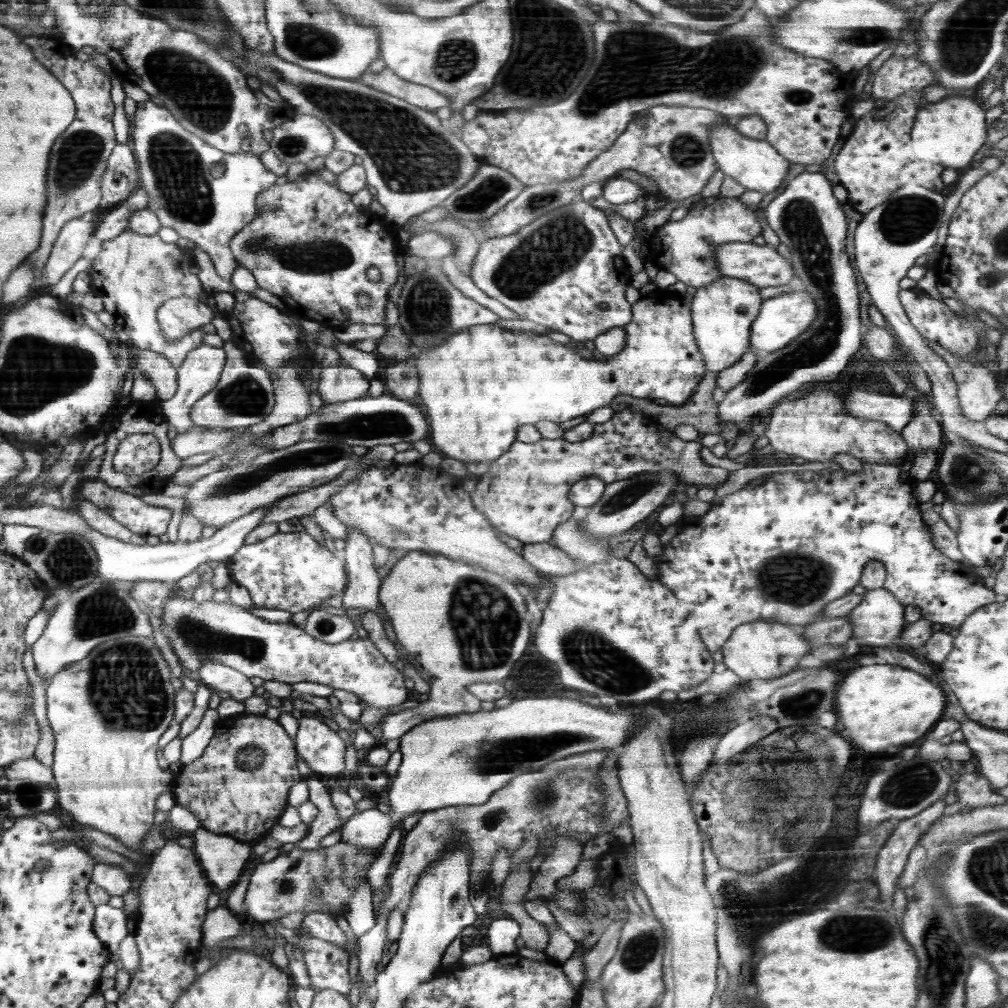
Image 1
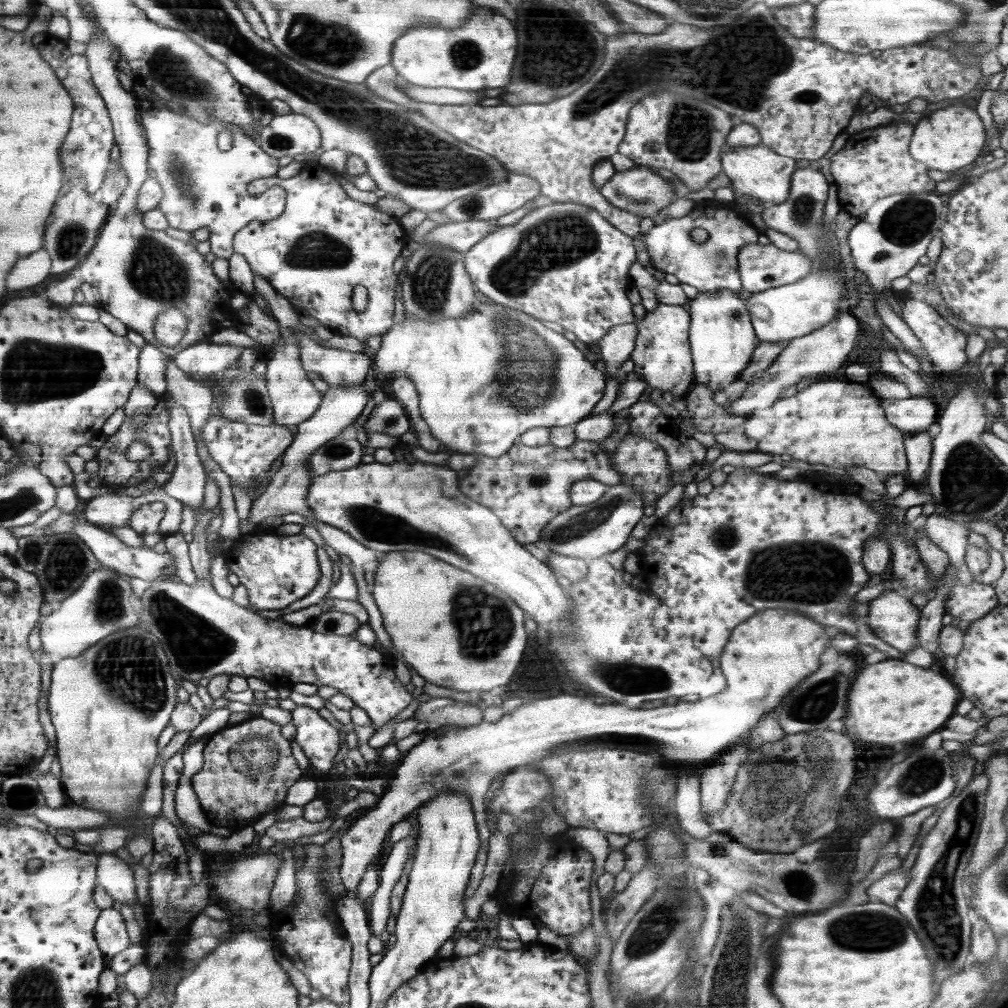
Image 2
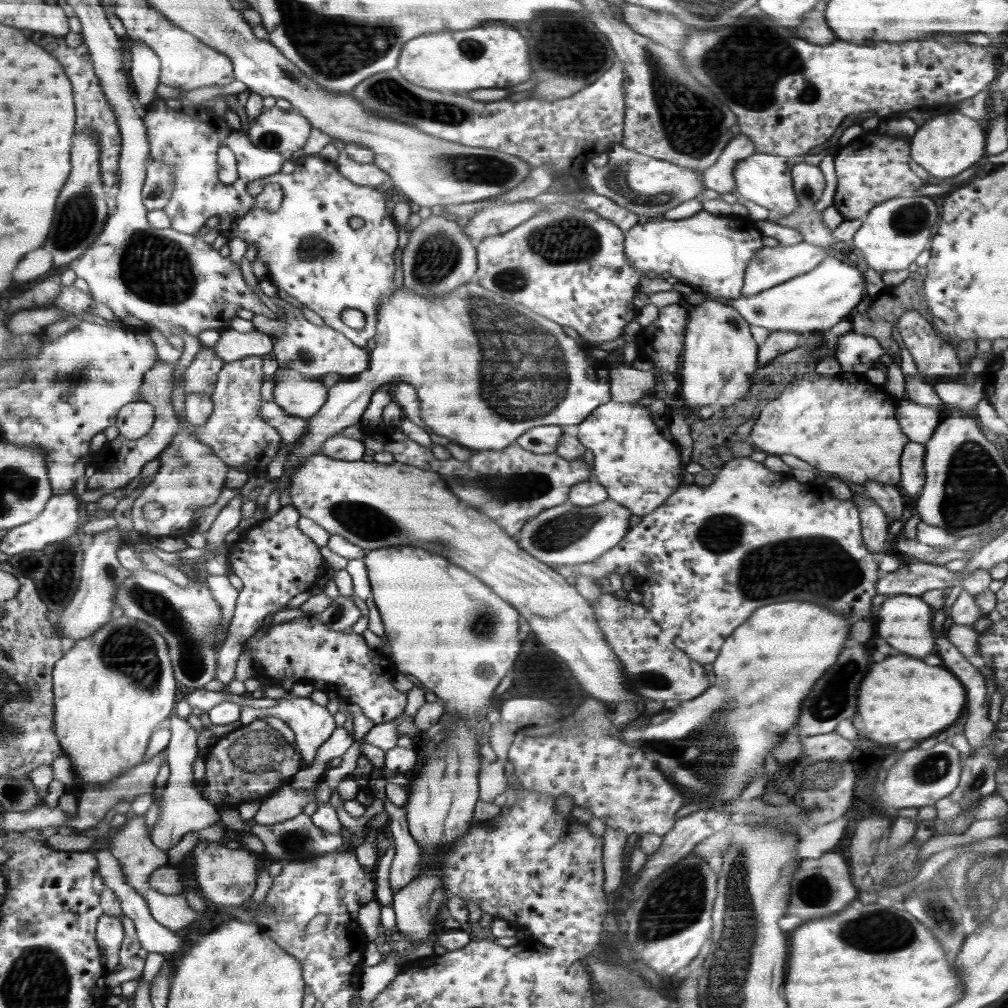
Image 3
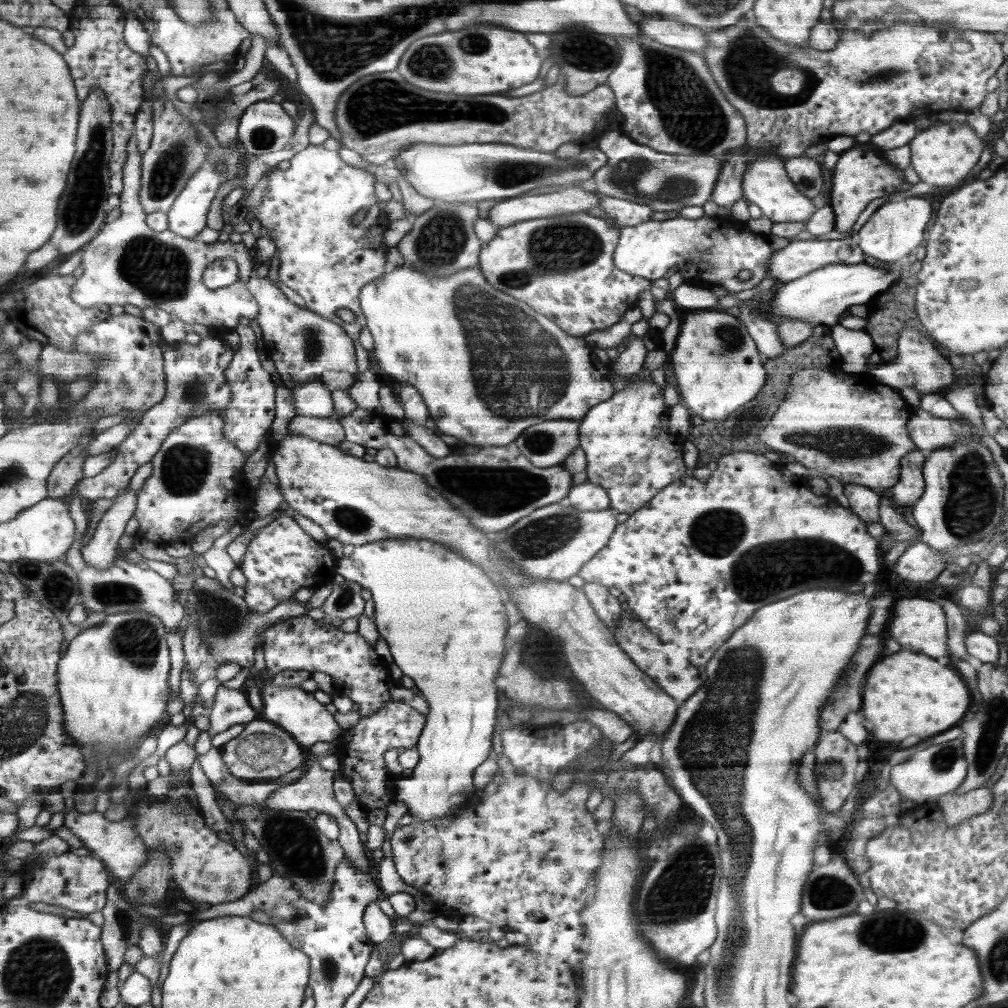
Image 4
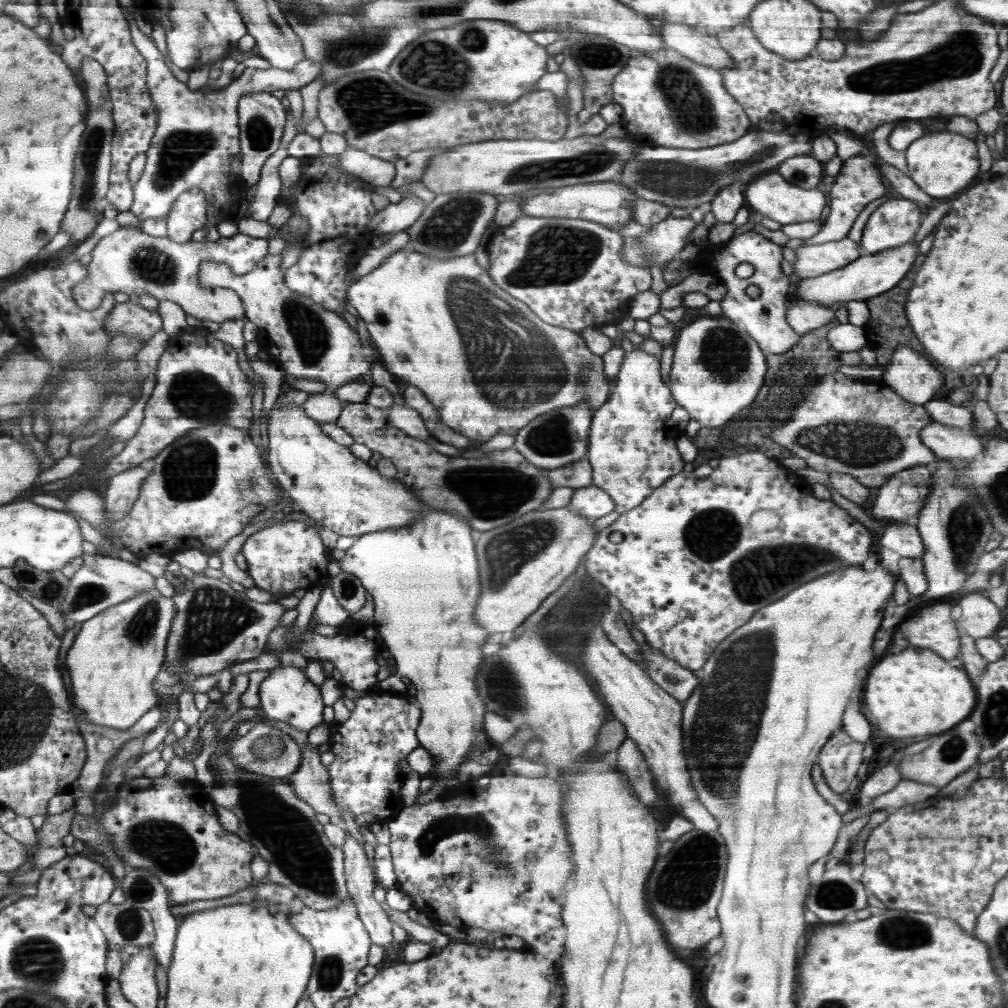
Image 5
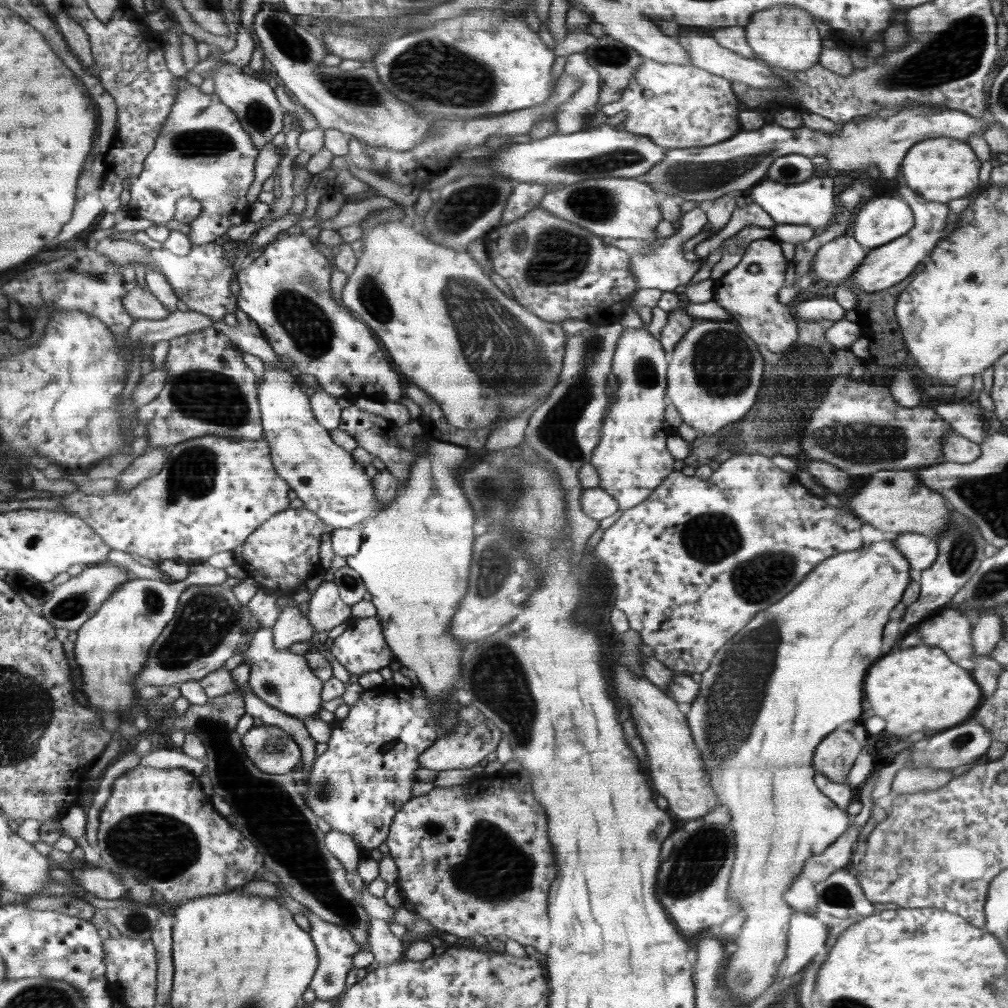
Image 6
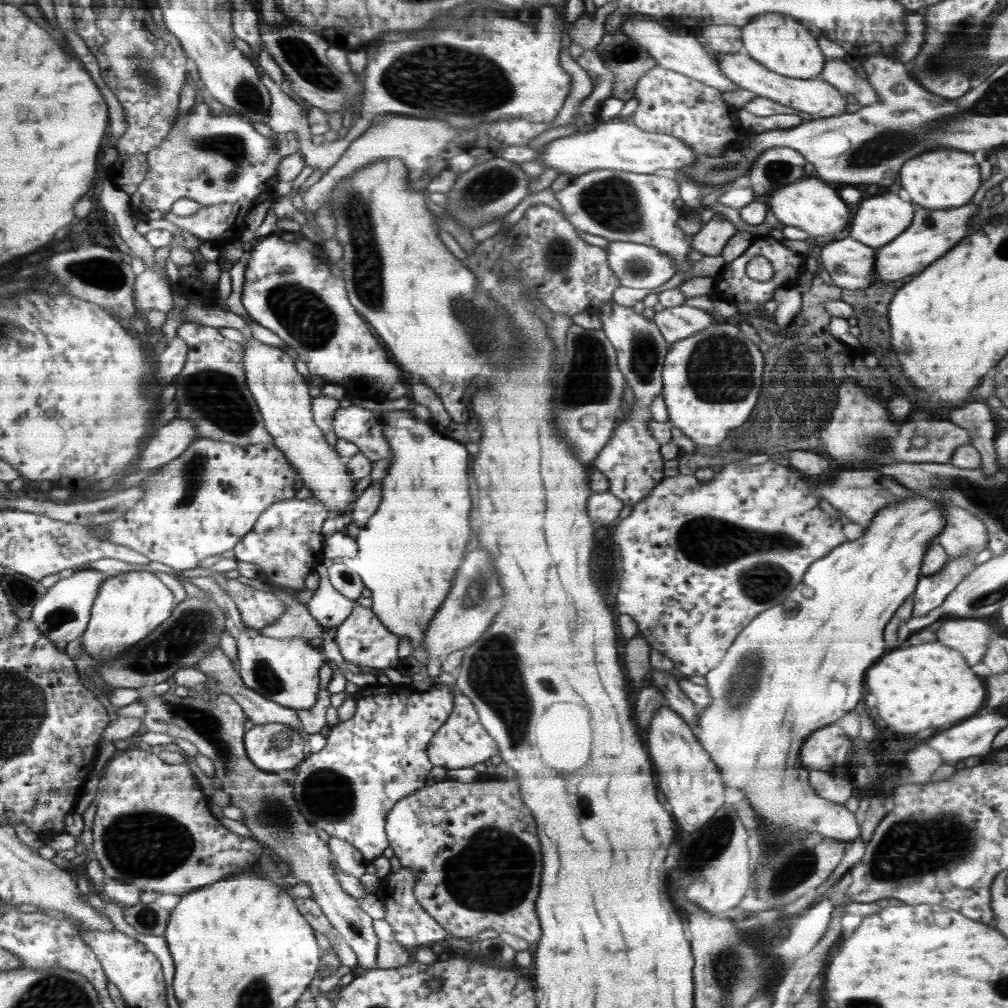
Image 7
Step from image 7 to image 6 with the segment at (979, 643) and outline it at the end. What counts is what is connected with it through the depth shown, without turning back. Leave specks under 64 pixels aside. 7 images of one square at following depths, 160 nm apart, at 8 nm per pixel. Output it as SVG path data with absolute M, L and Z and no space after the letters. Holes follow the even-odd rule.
M946 610L918 626L920 642L926 646L938 646L958 662L960 658L970 658L976 651L973 649L972 622L958 614L956 610Z

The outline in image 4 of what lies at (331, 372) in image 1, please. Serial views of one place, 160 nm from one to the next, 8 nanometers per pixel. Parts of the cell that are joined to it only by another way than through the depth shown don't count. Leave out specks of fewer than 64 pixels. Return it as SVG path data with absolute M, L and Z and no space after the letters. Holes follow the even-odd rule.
M268 276L250 278L247 289L259 304L259 313L255 317L262 329L265 344L264 354L276 366L284 384L290 388L310 381L318 381L326 370L356 372L356 354L354 342L349 333L339 323L332 322L314 311L298 307L290 301Z

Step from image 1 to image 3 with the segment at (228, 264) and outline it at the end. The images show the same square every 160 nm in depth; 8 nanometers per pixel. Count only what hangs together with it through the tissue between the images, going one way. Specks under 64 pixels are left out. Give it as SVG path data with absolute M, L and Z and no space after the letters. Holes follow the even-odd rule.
M162 97L152 99L152 102L149 102L147 113L145 117L145 126L149 129L149 141L151 142L151 154L154 157L154 160L163 160L165 164L169 164L171 166L171 170L173 170L173 178L176 178L176 188L173 190L173 196L170 197L169 204L165 206L163 209L164 212L168 215L168 218L171 222L171 228L175 231L182 231L184 234L193 234L194 232L198 232L202 226L204 226L204 222L208 220L208 218L212 218L212 216L220 216L220 222L218 225L218 232L224 238L227 239L227 242L229 244L230 239L234 236L234 233L237 230L237 224L238 221L241 220L245 216L245 214L248 214L253 208L265 208L266 210L270 212L276 212L279 208L281 208L281 205L283 204L283 190L272 190L272 192L268 192L266 190L266 194L257 194L256 196L251 195L248 191L248 184L251 182L257 181L258 179L268 177L269 175L273 175L276 173L280 173L280 169L282 168L282 164L286 160L284 160L284 157L280 155L278 151L274 151L273 149L263 149L262 147L259 147L258 145L255 145L254 142L252 142L248 136L247 133L240 133L240 131L234 130L230 128L230 126L227 124L227 122L224 120L224 118L216 114L214 110L212 109L206 109L206 108L197 108L197 109L186 109L185 104L183 104L179 99L163 99ZM221 146L227 146L234 154L235 159L238 166L238 178L232 182L230 185L225 185L220 182L219 179L219 166L217 163L217 152L218 149Z

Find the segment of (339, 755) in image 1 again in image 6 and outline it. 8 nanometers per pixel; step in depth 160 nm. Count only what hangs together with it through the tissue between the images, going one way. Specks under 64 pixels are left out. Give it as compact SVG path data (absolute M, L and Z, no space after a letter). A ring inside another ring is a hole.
M272 627L259 628L243 655L251 664L248 686L266 704L286 714L292 714L294 718L300 720L305 720L320 710L322 680L312 674L304 656L298 656L288 648L282 650L274 648Z

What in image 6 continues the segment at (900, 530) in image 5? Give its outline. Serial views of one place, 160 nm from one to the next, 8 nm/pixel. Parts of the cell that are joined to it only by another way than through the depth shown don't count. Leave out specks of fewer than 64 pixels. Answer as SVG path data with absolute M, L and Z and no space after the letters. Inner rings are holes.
M906 532L900 533L893 543L914 570L929 569L938 556L938 541L934 537Z

